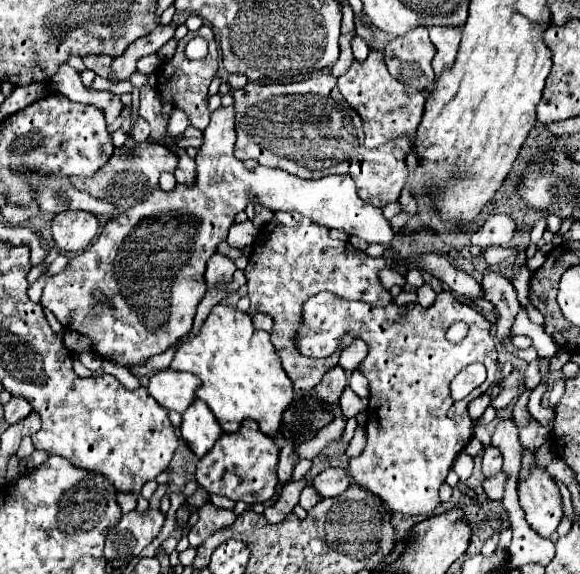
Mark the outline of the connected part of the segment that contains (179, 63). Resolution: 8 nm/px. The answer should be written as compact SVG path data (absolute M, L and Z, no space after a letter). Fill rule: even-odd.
M203 26L201 30L189 32L183 40L179 40L179 46L177 46L175 56L173 56L167 64L163 64L161 70L159 70L159 74L157 74L157 80L159 80L159 82L157 82L157 90L159 90L161 98L163 98L163 102L169 102L169 104L173 104L175 108L185 110L187 116L189 116L191 126L197 128L197 130L205 130L205 126L209 124L207 90L209 90L209 84L211 84L211 80L213 80L213 76L215 76L215 72L217 72L217 62L219 62L219 50L217 50L217 44L215 44L215 34L213 34L213 30L211 30L209 26ZM197 34L209 40L209 54L207 54L207 58L203 58L203 60L189 60L183 50L185 50L187 42L189 42L191 38L195 38Z

